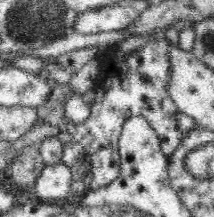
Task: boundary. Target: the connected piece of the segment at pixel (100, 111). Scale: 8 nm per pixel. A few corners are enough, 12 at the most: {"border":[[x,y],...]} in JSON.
{"border":[[168,40],[101,51],[95,101],[68,125],[93,173],[120,175],[128,117],[153,125],[169,157],[181,139],[165,91]]}

